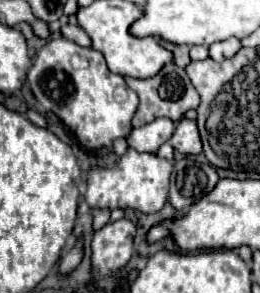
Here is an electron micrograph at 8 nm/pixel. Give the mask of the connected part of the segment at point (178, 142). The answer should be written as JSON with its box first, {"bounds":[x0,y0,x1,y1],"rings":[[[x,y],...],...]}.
{"bounds":[169,118,201,154],"rings":[[[181,118],[175,126],[175,132],[173,132],[169,144],[183,154],[199,154],[201,138],[197,132],[197,122],[189,120],[189,118]]]}

